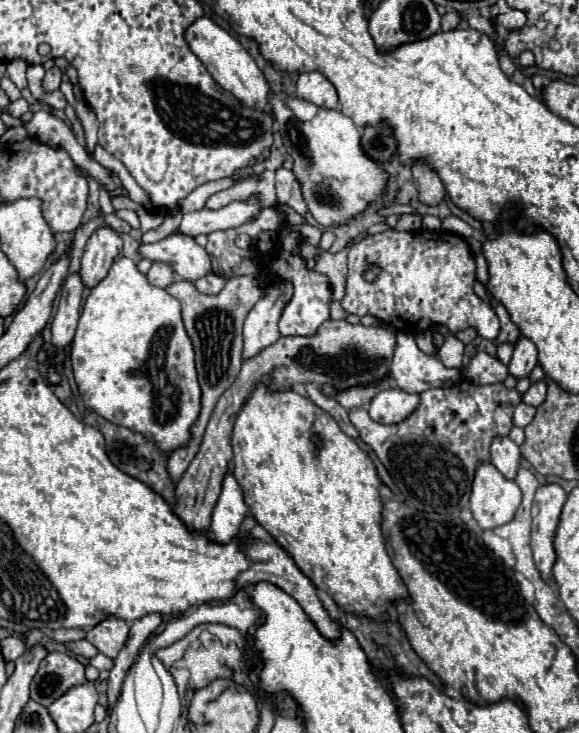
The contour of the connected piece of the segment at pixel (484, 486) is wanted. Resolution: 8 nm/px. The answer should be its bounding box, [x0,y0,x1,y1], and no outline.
[469,464,521,530]

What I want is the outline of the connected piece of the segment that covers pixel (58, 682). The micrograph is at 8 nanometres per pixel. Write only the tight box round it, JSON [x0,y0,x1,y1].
[31,652,85,706]

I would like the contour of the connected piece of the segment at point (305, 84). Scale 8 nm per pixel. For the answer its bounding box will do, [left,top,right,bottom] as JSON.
[297,70,339,108]

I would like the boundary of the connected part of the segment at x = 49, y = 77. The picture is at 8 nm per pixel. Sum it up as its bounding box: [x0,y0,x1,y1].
[43,66,61,92]

